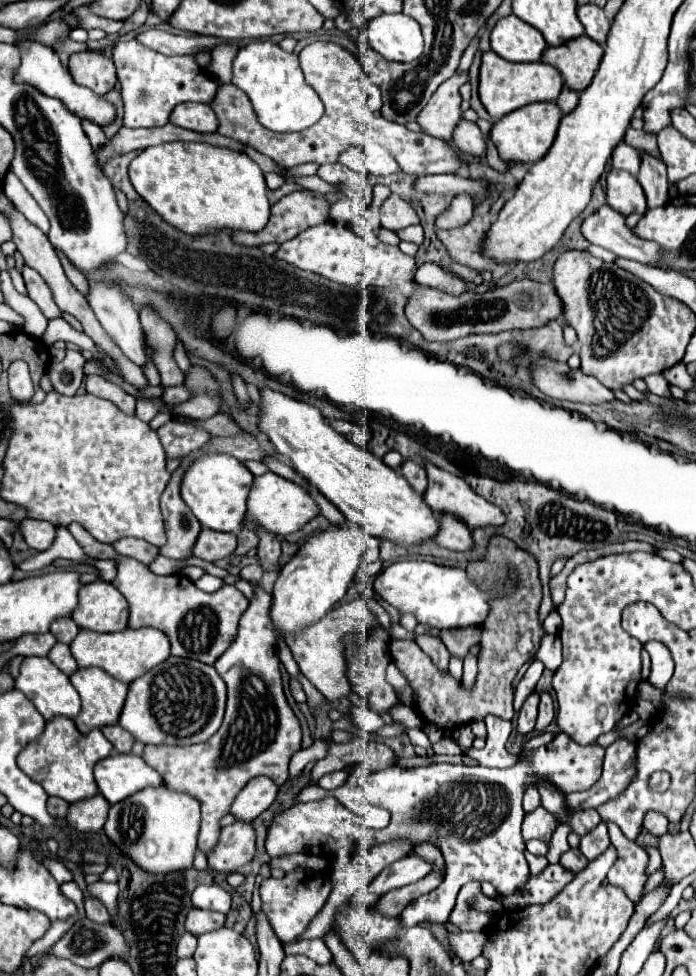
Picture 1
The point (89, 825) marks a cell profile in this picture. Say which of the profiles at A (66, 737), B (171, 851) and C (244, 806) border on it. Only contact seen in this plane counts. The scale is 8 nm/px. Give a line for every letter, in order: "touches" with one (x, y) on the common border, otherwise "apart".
A: touches (84, 799)
B: touches (106, 818)
C: apart

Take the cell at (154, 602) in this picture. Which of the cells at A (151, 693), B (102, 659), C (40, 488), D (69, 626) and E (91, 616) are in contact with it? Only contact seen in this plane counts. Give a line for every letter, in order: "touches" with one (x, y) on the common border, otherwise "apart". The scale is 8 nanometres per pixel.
A: touches (192, 659)
B: touches (156, 629)
C: touches (89, 532)
D: apart
E: touches (126, 601)

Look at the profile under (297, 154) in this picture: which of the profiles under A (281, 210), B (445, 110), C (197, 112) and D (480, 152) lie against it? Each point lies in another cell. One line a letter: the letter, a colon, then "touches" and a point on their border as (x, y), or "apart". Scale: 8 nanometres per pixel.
A: apart
B: touches (432, 136)
C: touches (215, 114)
D: touches (458, 152)

